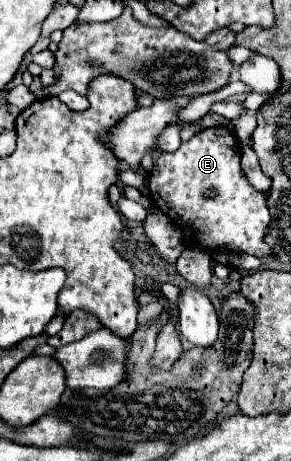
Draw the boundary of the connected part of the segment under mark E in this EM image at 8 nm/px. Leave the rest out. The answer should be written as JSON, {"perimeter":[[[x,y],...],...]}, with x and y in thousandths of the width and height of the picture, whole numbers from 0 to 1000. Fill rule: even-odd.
{"perimeter":[[[773,273],[704,278],[649,308],[588,334],[553,334],[526,347],[526,377],[512,377],[512,416],[533,447],[574,464],[622,499],[643,534],[691,534],[698,542],[842,547],[863,555],[918,555],[931,538],[904,525],[904,508],[931,482],[911,421],[869,412],[821,356],[828,330],[801,286]],[[739,412],[739,430],[704,430],[691,416]]]}

